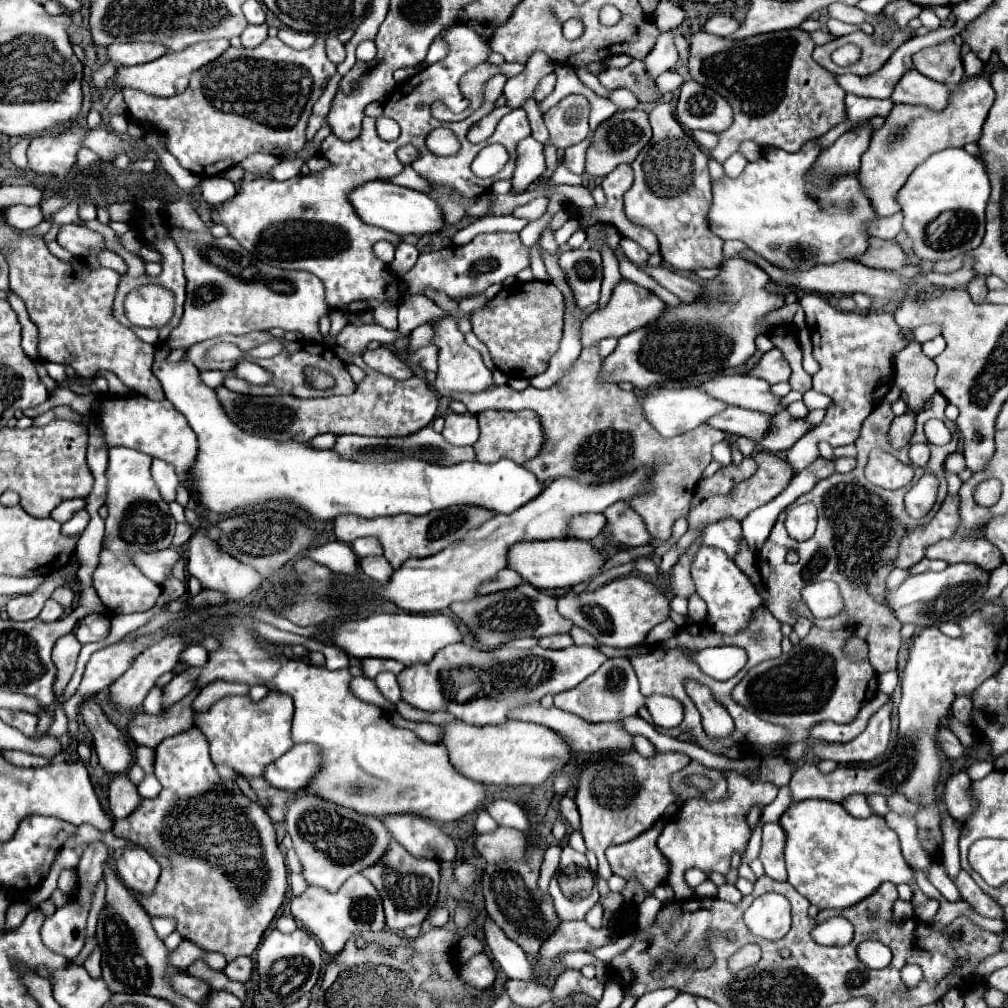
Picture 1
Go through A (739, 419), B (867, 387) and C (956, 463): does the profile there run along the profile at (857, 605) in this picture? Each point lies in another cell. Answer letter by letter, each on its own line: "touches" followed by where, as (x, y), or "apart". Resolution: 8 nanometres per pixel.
A: apart
B: touches (864, 421)
C: touches (947, 457)

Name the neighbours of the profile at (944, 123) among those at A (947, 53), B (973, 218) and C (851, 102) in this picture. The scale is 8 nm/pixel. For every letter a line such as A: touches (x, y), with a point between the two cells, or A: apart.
A: touches (958, 83)
B: touches (917, 166)
C: touches (889, 110)

